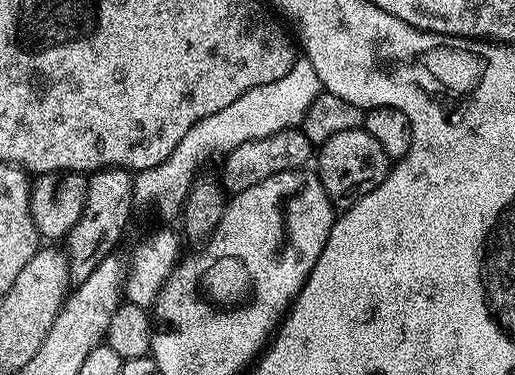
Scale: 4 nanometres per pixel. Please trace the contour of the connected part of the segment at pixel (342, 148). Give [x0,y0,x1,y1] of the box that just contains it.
[314,128,389,210]

